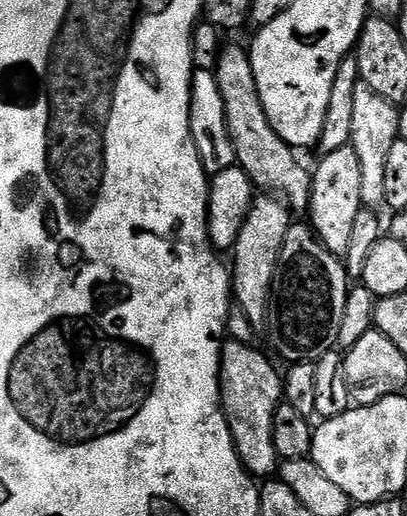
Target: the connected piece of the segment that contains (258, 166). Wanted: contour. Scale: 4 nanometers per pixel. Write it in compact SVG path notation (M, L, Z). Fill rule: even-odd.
M226 44L221 50L215 70L219 95L223 95L223 107L227 115L227 131L237 156L237 164L252 179L258 190L269 195L283 194L290 210L294 214L304 214L309 208L313 194L312 172L297 162L298 154L271 127L267 111L259 99L255 87L255 71L251 71L251 59L246 46Z

